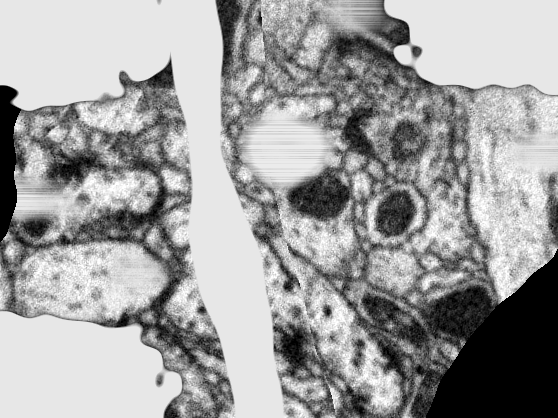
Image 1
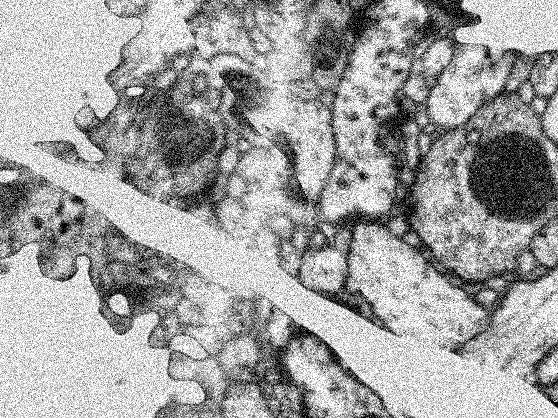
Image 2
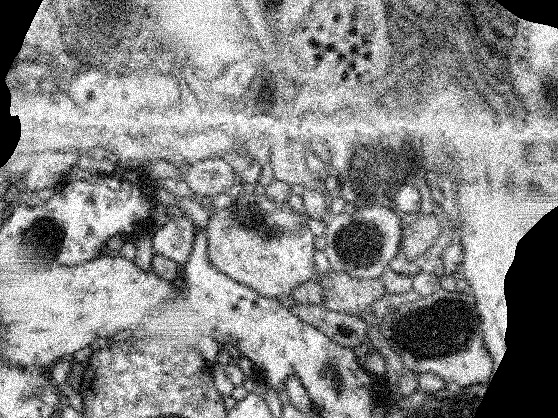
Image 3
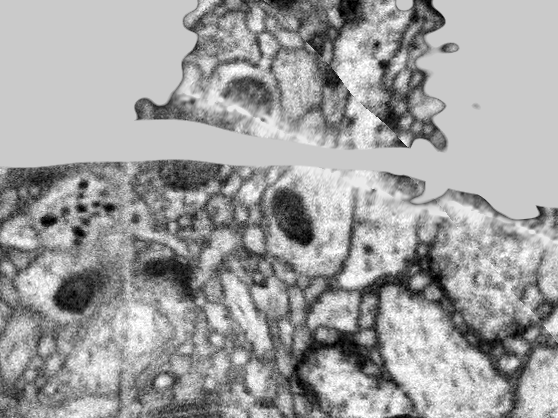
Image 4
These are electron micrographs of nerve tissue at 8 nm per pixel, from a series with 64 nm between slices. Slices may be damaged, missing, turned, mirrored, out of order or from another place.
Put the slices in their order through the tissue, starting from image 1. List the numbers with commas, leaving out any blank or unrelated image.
1, 2, 4, 3

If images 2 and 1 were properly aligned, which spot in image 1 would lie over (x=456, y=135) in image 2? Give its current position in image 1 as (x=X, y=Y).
(x=207, y=410)

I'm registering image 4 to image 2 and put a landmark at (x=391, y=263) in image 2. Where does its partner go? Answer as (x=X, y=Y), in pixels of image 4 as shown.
(x=417, y=321)

